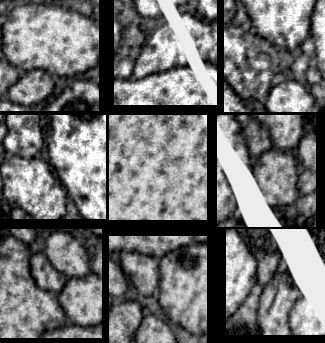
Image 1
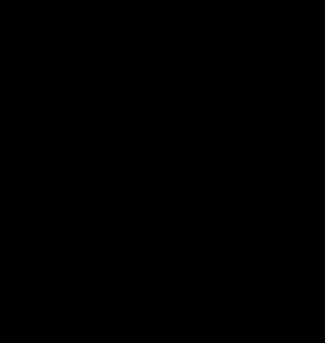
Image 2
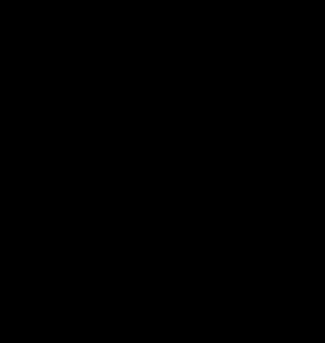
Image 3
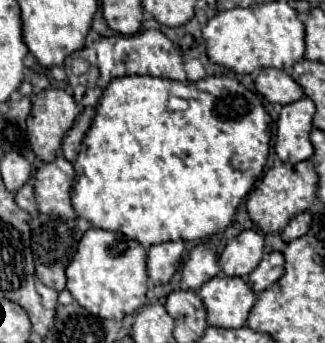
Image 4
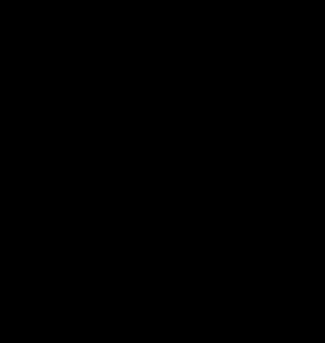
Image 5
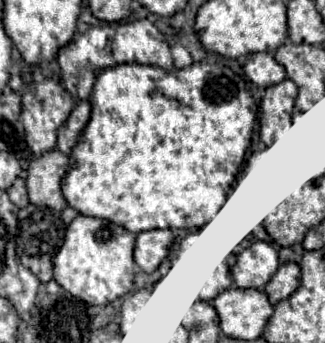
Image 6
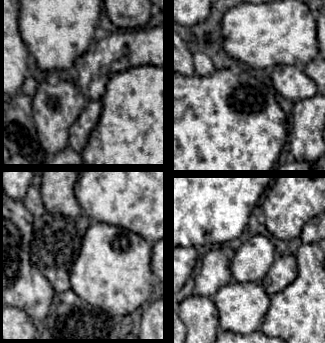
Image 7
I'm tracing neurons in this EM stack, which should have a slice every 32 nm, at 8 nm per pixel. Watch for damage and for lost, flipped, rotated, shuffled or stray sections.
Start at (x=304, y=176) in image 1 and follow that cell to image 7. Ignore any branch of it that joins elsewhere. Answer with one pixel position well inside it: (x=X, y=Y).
(x=33, y=202)

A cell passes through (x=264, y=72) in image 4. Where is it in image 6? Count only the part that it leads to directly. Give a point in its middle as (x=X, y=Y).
(x=263, y=71)

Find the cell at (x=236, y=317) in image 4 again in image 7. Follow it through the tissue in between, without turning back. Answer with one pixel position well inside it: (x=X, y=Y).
(x=242, y=306)

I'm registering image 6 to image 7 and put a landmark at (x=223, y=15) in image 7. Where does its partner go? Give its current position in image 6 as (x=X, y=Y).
(x=201, y=7)

